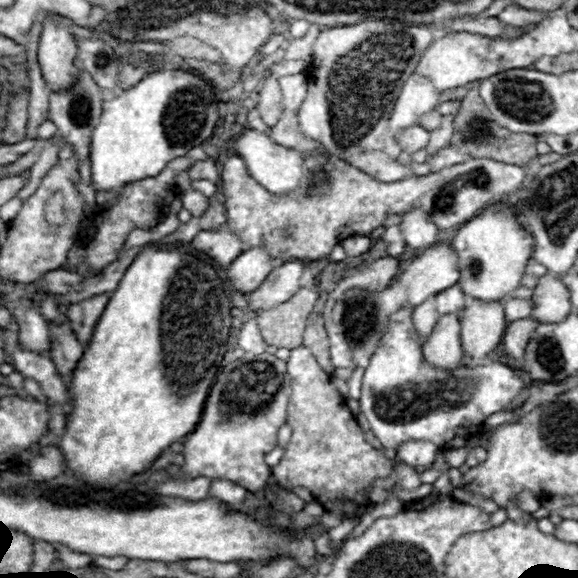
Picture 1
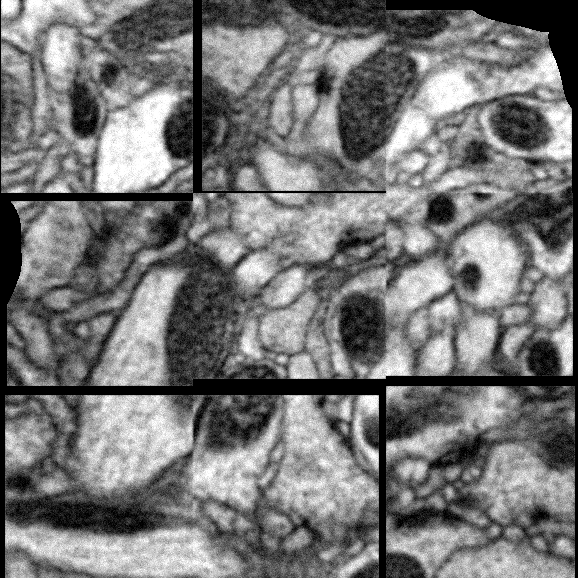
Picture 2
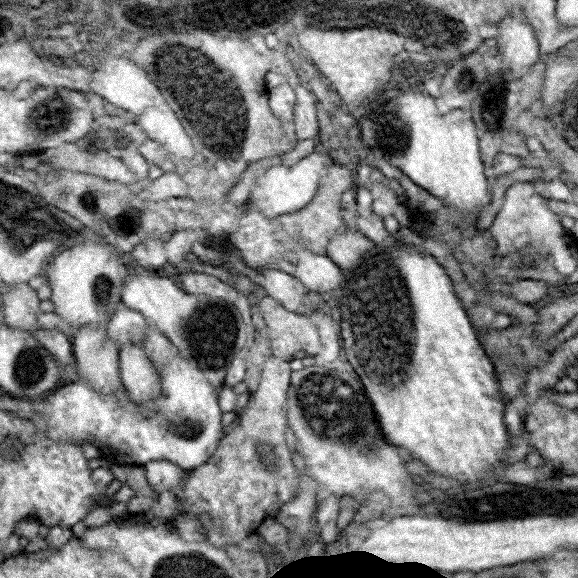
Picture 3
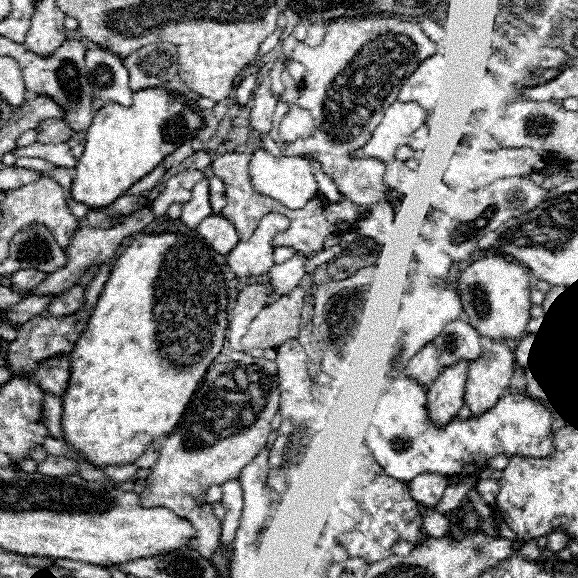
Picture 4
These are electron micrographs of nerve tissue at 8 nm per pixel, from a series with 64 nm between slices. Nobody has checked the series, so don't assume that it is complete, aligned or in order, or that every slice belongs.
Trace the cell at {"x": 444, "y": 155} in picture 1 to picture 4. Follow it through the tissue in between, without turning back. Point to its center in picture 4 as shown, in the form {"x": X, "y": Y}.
{"x": 503, "y": 164}

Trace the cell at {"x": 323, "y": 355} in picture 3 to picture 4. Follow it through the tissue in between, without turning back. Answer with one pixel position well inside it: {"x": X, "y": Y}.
{"x": 250, "y": 303}

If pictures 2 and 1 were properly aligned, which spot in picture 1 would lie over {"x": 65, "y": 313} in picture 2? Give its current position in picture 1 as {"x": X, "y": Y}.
{"x": 57, "y": 296}

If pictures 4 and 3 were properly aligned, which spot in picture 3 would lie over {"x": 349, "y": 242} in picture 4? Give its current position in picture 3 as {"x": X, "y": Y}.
{"x": 215, "y": 252}

